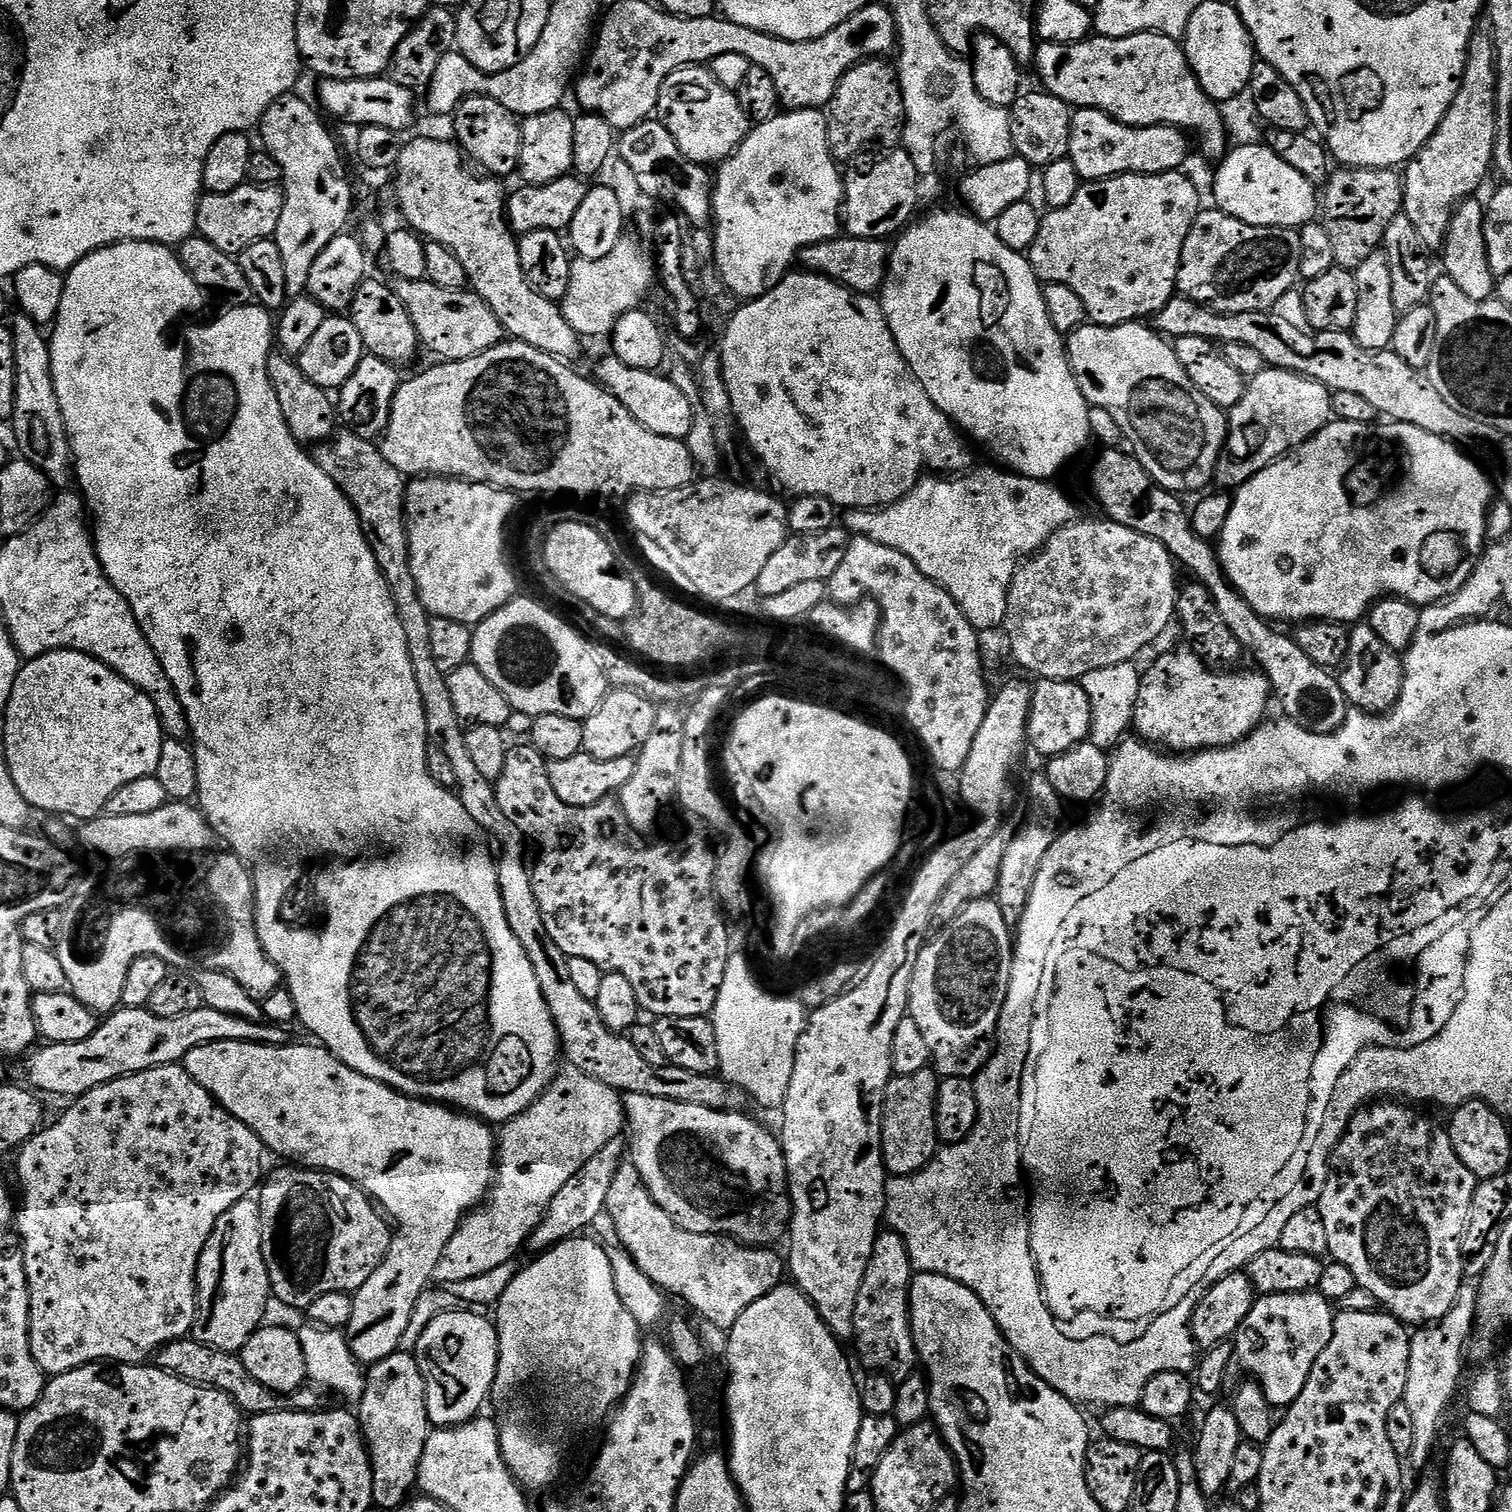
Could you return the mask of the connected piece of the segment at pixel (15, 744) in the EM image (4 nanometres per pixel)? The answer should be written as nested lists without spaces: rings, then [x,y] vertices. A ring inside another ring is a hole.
[[[63,648],[31,657],[21,667],[20,673],[16,675],[8,706],[3,709],[2,716],[4,716],[2,726],[6,730],[6,762],[10,766],[10,774],[14,778],[14,786],[18,786],[18,790],[22,790],[22,798],[26,798],[28,805],[37,813],[52,812],[48,814],[56,818],[73,816],[76,822],[95,820],[107,809],[110,798],[114,798],[114,794],[118,794],[118,790],[122,790],[122,786],[134,782],[137,778],[155,776],[158,770],[158,757],[162,755],[162,746],[166,739],[164,728],[160,725],[158,710],[154,706],[154,702],[150,702],[150,698],[145,692],[138,690],[138,686],[126,682],[126,678],[122,678],[117,672],[110,670],[110,666],[73,648]]]

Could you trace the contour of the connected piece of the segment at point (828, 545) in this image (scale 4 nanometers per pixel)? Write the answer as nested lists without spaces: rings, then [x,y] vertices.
[[[837,526],[830,530],[822,530],[820,534],[792,534],[774,550],[774,555],[762,566],[762,574],[758,574],[754,588],[760,591],[761,597],[777,596],[801,582],[826,582],[842,566],[842,558],[848,553],[850,533],[847,528]]]

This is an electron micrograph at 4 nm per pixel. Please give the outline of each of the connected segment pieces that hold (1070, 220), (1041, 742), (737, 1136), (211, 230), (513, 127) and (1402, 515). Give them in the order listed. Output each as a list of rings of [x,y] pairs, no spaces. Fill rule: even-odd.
[[[1180,170],[1159,172],[1158,174],[1131,172],[1121,176],[1111,176],[1105,180],[1089,180],[1081,183],[1078,194],[1074,194],[1074,202],[1070,202],[1070,206],[1051,209],[1040,221],[1038,238],[1034,238],[1034,246],[1026,253],[1028,261],[1032,263],[1032,269],[1036,272],[1036,279],[1044,284],[1065,284],[1070,286],[1070,290],[1074,290],[1074,294],[1078,294],[1078,298],[1082,298],[1082,306],[1086,306],[1088,320],[1093,324],[1113,328],[1119,324],[1135,324],[1154,318],[1162,310],[1162,306],[1166,306],[1166,302],[1170,302],[1172,297],[1177,295],[1176,279],[1180,269],[1182,246],[1202,211],[1200,192],[1196,189],[1195,182],[1190,177],[1183,176],[1184,174]]]
[[[1042,680],[1034,684],[1032,718],[1028,721],[1028,744],[1043,758],[1051,758],[1085,743],[1092,730],[1090,698],[1075,680]]]
[[[634,1092],[627,1093],[623,1101],[626,1128],[632,1131],[630,1163],[638,1166],[654,1202],[683,1228],[694,1234],[730,1236],[753,1246],[775,1245],[775,1240],[789,1231],[792,1197],[788,1195],[788,1167],[775,1131],[743,1116],[740,1110],[707,1108]]]
[[[244,183],[226,194],[204,194],[201,195],[200,205],[196,208],[196,232],[210,246],[218,246],[228,256],[239,257],[246,246],[254,246],[254,242],[271,240],[278,230],[278,218],[282,218],[284,209],[284,194],[279,187],[267,188],[257,184]]]
[[[467,96],[456,107],[456,136],[454,140],[462,149],[465,157],[473,165],[481,164],[483,171],[493,178],[505,178],[517,171],[522,154],[521,121],[511,112],[489,96]]]
[[[1333,419],[1332,423],[1327,424],[1317,436],[1311,436],[1302,447],[1275,460],[1269,468],[1263,468],[1241,488],[1235,489],[1230,518],[1226,518],[1226,526],[1218,538],[1219,558],[1228,582],[1268,622],[1332,620],[1336,624],[1352,626],[1363,621],[1369,615],[1372,605],[1381,598],[1399,598],[1417,606],[1431,606],[1455,596],[1462,590],[1462,586],[1466,586],[1472,571],[1486,551],[1488,514],[1494,503],[1493,477],[1491,480],[1460,448],[1463,447],[1418,426],[1395,422],[1359,424]],[[1380,448],[1388,455],[1388,461],[1381,468]]]

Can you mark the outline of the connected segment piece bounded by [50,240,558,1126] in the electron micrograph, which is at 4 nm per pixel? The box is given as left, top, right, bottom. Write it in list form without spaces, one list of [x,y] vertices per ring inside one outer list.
[[[123,240],[123,242],[122,242],[122,243],[120,243],[120,244],[111,244],[111,245],[110,245],[110,246],[106,246],[106,247],[105,247],[105,248],[99,248],[99,249],[98,249],[98,251],[96,251],[96,252],[92,252],[92,253],[90,253],[90,255],[88,255],[88,256],[87,256],[87,257],[86,257],[86,258],[82,258],[82,259],[81,259],[81,260],[80,260],[80,261],[79,261],[79,262],[78,262],[78,263],[76,263],[76,265],[75,265],[75,266],[74,266],[74,267],[72,267],[72,268],[69,268],[69,269],[67,269],[67,272],[66,272],[66,275],[65,275],[65,276],[64,276],[64,293],[63,293],[63,294],[62,294],[62,306],[58,306],[58,314],[57,314],[57,315],[56,315],[56,318],[55,318],[55,321],[54,321],[54,327],[53,327],[53,328],[52,328],[52,329],[51,329],[51,331],[52,331],[52,330],[53,330],[53,332],[50,332],[50,347],[51,347],[51,349],[52,349],[52,377],[53,377],[53,378],[54,378],[54,390],[55,390],[55,391],[56,391],[56,393],[57,393],[57,394],[58,394],[58,406],[59,406],[59,407],[60,407],[60,409],[61,409],[61,410],[62,410],[62,418],[63,418],[63,419],[64,419],[64,425],[65,425],[65,426],[66,426],[66,430],[67,430],[67,431],[68,431],[68,443],[69,443],[69,444],[71,444],[71,446],[72,446],[72,454],[73,454],[73,457],[74,457],[74,460],[75,460],[75,463],[76,463],[76,464],[77,464],[77,465],[78,465],[78,467],[77,467],[77,468],[76,468],[76,469],[75,469],[75,472],[74,472],[74,476],[77,476],[77,478],[78,478],[78,479],[80,479],[80,488],[81,488],[81,489],[80,489],[80,488],[79,488],[79,491],[80,491],[80,492],[81,492],[81,493],[82,493],[82,495],[83,495],[83,497],[84,497],[84,499],[85,499],[85,501],[86,501],[86,504],[87,504],[87,507],[88,507],[88,508],[89,508],[89,509],[90,509],[90,512],[91,512],[91,515],[92,515],[92,512],[93,512],[93,514],[94,514],[94,515],[96,515],[96,524],[95,524],[95,520],[94,520],[94,543],[95,543],[95,546],[96,546],[96,553],[97,553],[97,554],[98,554],[98,556],[99,556],[99,558],[100,558],[100,565],[102,565],[102,567],[104,567],[104,574],[105,574],[105,576],[107,576],[107,578],[108,578],[108,580],[109,580],[109,582],[111,582],[111,584],[112,584],[112,585],[113,585],[113,586],[114,586],[114,587],[116,587],[116,589],[117,589],[117,590],[118,590],[118,594],[122,594],[122,598],[126,598],[126,602],[127,602],[127,603],[128,603],[128,605],[129,605],[129,606],[130,606],[130,610],[131,610],[131,611],[132,611],[132,613],[133,613],[133,614],[134,614],[134,618],[135,618],[135,619],[136,619],[136,621],[138,621],[138,622],[139,622],[139,624],[140,624],[140,629],[141,629],[141,630],[142,630],[142,634],[146,634],[146,642],[150,642],[150,646],[151,646],[151,647],[152,647],[152,649],[153,649],[153,650],[154,650],[154,654],[155,654],[155,655],[156,655],[156,657],[157,657],[157,658],[158,658],[158,662],[159,662],[159,663],[160,663],[160,665],[161,665],[161,666],[162,666],[162,670],[166,670],[166,678],[170,678],[170,682],[171,682],[171,683],[172,683],[172,685],[173,685],[173,686],[174,686],[174,690],[175,690],[175,691],[176,691],[176,693],[177,693],[177,694],[178,694],[178,698],[179,698],[179,699],[180,699],[180,701],[181,701],[181,702],[182,702],[182,710],[183,710],[183,711],[184,711],[184,713],[185,713],[185,714],[186,714],[186,718],[187,718],[187,719],[188,719],[188,731],[189,731],[189,733],[190,733],[190,740],[191,740],[191,743],[192,743],[192,744],[193,744],[193,745],[194,745],[194,751],[195,751],[195,754],[196,754],[196,765],[197,765],[197,766],[198,766],[198,790],[197,790],[197,791],[196,791],[196,796],[197,796],[197,797],[198,797],[198,804],[199,804],[199,807],[200,807],[200,808],[201,808],[201,809],[202,809],[202,811],[203,811],[203,813],[204,813],[204,815],[205,815],[205,816],[207,816],[207,818],[208,818],[208,822],[209,822],[209,824],[211,824],[211,826],[212,826],[212,831],[213,831],[213,833],[215,833],[215,835],[216,835],[216,836],[217,836],[217,837],[219,837],[219,839],[220,839],[220,836],[221,836],[221,838],[222,838],[222,839],[224,839],[224,840],[225,840],[225,842],[226,842],[226,843],[228,843],[228,844],[229,844],[229,846],[230,846],[230,847],[232,847],[232,848],[229,848],[229,849],[231,849],[231,851],[232,851],[232,852],[233,852],[233,853],[234,853],[234,855],[235,855],[235,856],[237,856],[237,858],[238,858],[238,859],[240,859],[240,860],[242,860],[242,861],[244,861],[244,863],[245,863],[245,864],[246,864],[246,865],[247,865],[247,866],[248,866],[248,868],[249,868],[249,869],[250,869],[250,873],[251,873],[251,875],[252,875],[252,882],[253,882],[253,885],[254,885],[254,887],[255,887],[255,889],[256,889],[256,929],[257,929],[257,930],[258,930],[258,938],[259,938],[259,939],[260,939],[260,941],[261,941],[261,942],[262,942],[262,946],[263,946],[263,947],[264,947],[264,949],[265,949],[265,950],[266,950],[266,954],[267,954],[267,955],[268,955],[268,957],[269,957],[269,958],[271,958],[271,959],[272,959],[272,961],[273,961],[273,962],[274,962],[274,966],[278,966],[278,970],[279,970],[279,971],[280,971],[280,974],[281,974],[281,977],[282,977],[282,980],[283,980],[283,983],[284,983],[284,984],[285,984],[285,985],[286,985],[286,987],[287,987],[287,990],[288,990],[288,993],[289,993],[289,994],[291,994],[291,996],[292,996],[292,997],[293,997],[293,998],[294,998],[294,1006],[295,1006],[295,1007],[296,1007],[296,1015],[297,1015],[297,1017],[298,1017],[298,1020],[299,1020],[299,1023],[300,1023],[300,1024],[301,1024],[301,1025],[302,1025],[302,1024],[303,1024],[303,1023],[304,1023],[304,1028],[305,1028],[305,1030],[306,1030],[306,1031],[308,1031],[308,1032],[313,1032],[313,1034],[314,1034],[314,1035],[316,1035],[316,1036],[317,1036],[317,1038],[316,1038],[316,1037],[315,1037],[315,1039],[316,1039],[316,1040],[317,1040],[317,1041],[319,1041],[319,1043],[320,1043],[320,1044],[321,1044],[321,1045],[323,1045],[323,1047],[325,1047],[325,1048],[327,1048],[327,1050],[328,1050],[328,1052],[329,1052],[329,1053],[330,1053],[330,1054],[334,1054],[334,1055],[335,1055],[335,1056],[336,1056],[336,1057],[337,1057],[337,1058],[338,1058],[338,1059],[340,1059],[340,1061],[342,1061],[342,1063],[344,1063],[344,1064],[345,1064],[345,1065],[346,1065],[346,1066],[350,1066],[350,1070],[358,1070],[358,1074],[366,1074],[366,1078],[374,1078],[374,1079],[375,1079],[375,1080],[377,1080],[377,1081],[378,1081],[378,1082],[382,1082],[382,1083],[383,1083],[383,1084],[385,1084],[385,1085],[386,1085],[386,1086],[390,1086],[390,1087],[391,1087],[391,1088],[392,1088],[392,1089],[393,1089],[393,1090],[395,1090],[395,1091],[396,1091],[396,1092],[401,1092],[401,1093],[402,1093],[402,1094],[403,1094],[403,1096],[414,1096],[414,1097],[416,1097],[416,1099],[417,1099],[417,1100],[431,1100],[431,1101],[433,1101],[433,1102],[439,1102],[439,1103],[441,1103],[441,1104],[443,1104],[443,1105],[445,1105],[445,1106],[455,1106],[455,1107],[456,1107],[456,1108],[457,1108],[457,1109],[459,1109],[459,1111],[461,1111],[461,1112],[463,1112],[463,1113],[465,1113],[465,1114],[471,1114],[471,1115],[473,1115],[473,1116],[475,1116],[475,1117],[477,1117],[477,1118],[479,1118],[479,1119],[481,1119],[481,1120],[483,1120],[483,1121],[485,1121],[485,1122],[491,1122],[491,1123],[492,1123],[492,1124],[493,1124],[493,1125],[496,1125],[496,1126],[500,1126],[500,1125],[503,1125],[503,1123],[504,1123],[504,1121],[506,1121],[506,1120],[513,1120],[513,1119],[514,1119],[514,1118],[515,1118],[515,1116],[517,1116],[517,1115],[518,1115],[518,1114],[522,1114],[522,1113],[523,1113],[523,1112],[524,1112],[524,1111],[526,1111],[526,1110],[527,1110],[527,1108],[529,1108],[529,1106],[531,1106],[531,1104],[533,1104],[533,1102],[535,1102],[535,1100],[537,1100],[537,1099],[538,1099],[538,1097],[540,1097],[540,1095],[541,1095],[541,1094],[543,1094],[543,1093],[544,1093],[544,1092],[545,1092],[545,1090],[546,1090],[546,1089],[547,1089],[547,1088],[548,1088],[548,1085],[549,1085],[549,1084],[551,1084],[551,1082],[552,1082],[552,1077],[553,1077],[553,1076],[555,1076],[555,1075],[557,1075],[557,1072],[558,1072],[558,1067],[557,1067],[557,1068],[556,1068],[556,1056],[557,1056],[557,1060],[558,1060],[558,1041],[557,1041],[557,1038],[556,1038],[556,1027],[555,1027],[555,1026],[554,1026],[554,1022],[553,1022],[553,1021],[552,1021],[552,1015],[551,1015],[551,1014],[550,1014],[550,1010],[549,1010],[549,1009],[548,1009],[548,1007],[547,1007],[547,1006],[546,1006],[546,1002],[545,1002],[545,1001],[544,1001],[544,999],[543,999],[543,998],[542,998],[542,990],[541,990],[541,989],[540,989],[540,987],[539,987],[539,986],[538,986],[538,977],[536,977],[536,975],[535,975],[535,974],[534,974],[534,966],[530,966],[530,958],[526,958],[526,950],[525,950],[525,949],[524,949],[524,947],[523,947],[523,946],[522,946],[522,942],[518,942],[518,938],[514,938],[514,930],[510,930],[510,922],[506,922],[506,910],[502,910],[502,894],[501,894],[501,893],[500,893],[500,891],[499,891],[499,890],[498,890],[498,874],[497,874],[497,873],[496,873],[496,860],[495,860],[495,859],[494,859],[494,852],[493,852],[493,849],[492,849],[492,848],[491,848],[491,847],[490,847],[490,840],[489,840],[489,837],[488,837],[488,836],[487,836],[487,835],[486,835],[486,834],[485,834],[485,832],[483,832],[483,831],[482,831],[482,830],[481,830],[481,829],[480,829],[480,827],[479,827],[479,826],[478,826],[478,822],[474,822],[474,818],[470,818],[470,814],[469,814],[469,813],[468,813],[468,811],[467,811],[467,810],[466,810],[466,806],[462,806],[462,802],[461,802],[461,801],[460,801],[460,798],[459,798],[459,796],[457,796],[457,795],[456,795],[456,793],[455,793],[455,791],[452,791],[452,790],[449,790],[449,789],[447,789],[447,788],[443,788],[443,787],[442,787],[442,786],[441,786],[441,785],[440,785],[440,784],[439,784],[439,783],[438,783],[438,782],[436,782],[436,781],[435,781],[435,780],[434,780],[434,778],[432,778],[432,777],[431,777],[431,776],[430,776],[430,770],[429,770],[429,769],[428,769],[428,768],[427,768],[427,748],[428,748],[428,745],[429,745],[429,743],[430,743],[430,741],[429,741],[429,738],[428,738],[428,731],[427,731],[427,730],[426,730],[426,710],[422,710],[422,694],[418,694],[418,682],[414,682],[414,666],[413,666],[413,665],[412,665],[412,663],[411,663],[411,662],[410,662],[410,650],[409,650],[409,649],[408,649],[408,647],[407,647],[407,646],[406,646],[406,634],[405,634],[405,633],[404,633],[404,632],[403,632],[403,630],[402,630],[402,618],[398,618],[398,610],[397,610],[397,609],[396,609],[396,607],[395,607],[395,606],[394,606],[394,598],[393,598],[393,597],[392,597],[392,595],[391,595],[391,594],[390,594],[390,586],[389,586],[389,585],[388,585],[388,583],[387,583],[387,582],[386,582],[386,578],[385,578],[385,577],[384,577],[384,575],[382,575],[382,573],[381,573],[381,572],[380,572],[380,567],[379,567],[379,566],[378,566],[378,562],[377,562],[377,561],[376,561],[376,559],[375,559],[375,558],[374,558],[374,550],[373,550],[373,549],[372,549],[372,547],[371,547],[371,546],[370,546],[370,542],[369,542],[369,541],[368,541],[368,539],[367,539],[367,538],[366,538],[366,534],[365,534],[365,533],[364,533],[364,531],[363,531],[363,530],[362,530],[362,526],[361,526],[361,525],[360,525],[360,519],[359,519],[359,518],[358,518],[358,514],[357,514],[357,513],[356,513],[356,511],[355,511],[355,510],[354,510],[354,506],[353,506],[353,505],[352,505],[352,503],[351,503],[351,502],[350,502],[350,501],[349,501],[349,500],[348,500],[348,499],[347,499],[347,498],[346,498],[346,494],[342,494],[342,490],[341,490],[341,489],[340,489],[340,487],[339,487],[339,486],[337,486],[337,484],[336,484],[336,483],[335,483],[335,482],[334,482],[334,478],[330,478],[330,474],[326,474],[326,470],[322,470],[322,469],[321,469],[321,468],[320,468],[320,467],[319,467],[319,466],[317,466],[317,465],[316,465],[316,462],[315,462],[315,459],[313,459],[313,457],[312,457],[312,456],[311,456],[311,455],[309,455],[309,453],[308,453],[308,456],[307,456],[307,454],[306,454],[306,453],[304,453],[304,452],[307,452],[307,451],[306,451],[306,448],[305,448],[305,445],[302,445],[302,444],[299,444],[299,443],[298,443],[298,441],[297,441],[297,440],[296,440],[296,439],[295,439],[295,438],[294,438],[294,434],[290,434],[290,426],[286,426],[286,418],[282,418],[282,406],[278,406],[278,394],[277,394],[277,393],[276,393],[276,391],[275,391],[275,390],[274,390],[274,386],[273,386],[273,385],[272,385],[272,383],[271,383],[271,382],[270,382],[270,378],[269,378],[269,377],[268,377],[268,357],[269,357],[269,356],[271,356],[271,355],[272,355],[272,353],[273,353],[273,351],[274,351],[274,316],[273,316],[273,313],[272,313],[272,312],[271,312],[271,311],[268,311],[268,310],[265,310],[265,309],[264,309],[264,308],[263,308],[263,307],[260,307],[260,306],[255,306],[255,307],[256,307],[256,308],[248,308],[248,307],[252,307],[252,306],[236,306],[236,309],[234,309],[234,310],[233,310],[233,312],[224,312],[224,313],[222,313],[222,314],[221,314],[221,316],[220,316],[220,317],[218,317],[218,318],[217,318],[217,320],[212,320],[212,321],[210,321],[210,322],[209,322],[209,324],[200,324],[200,320],[199,320],[199,318],[198,318],[198,317],[196,317],[196,315],[198,315],[198,314],[199,314],[199,312],[200,312],[200,311],[202,311],[202,310],[203,310],[203,308],[204,308],[204,296],[205,296],[205,297],[206,297],[206,292],[205,292],[205,289],[203,289],[203,288],[200,288],[200,287],[199,287],[199,286],[198,286],[198,282],[194,282],[194,278],[193,278],[193,277],[192,277],[192,275],[190,275],[190,273],[188,273],[188,267],[187,267],[187,266],[186,266],[186,265],[184,265],[184,263],[183,263],[183,262],[182,262],[182,261],[181,261],[181,260],[180,260],[180,258],[179,258],[179,255],[178,255],[178,252],[177,252],[177,249],[176,249],[176,248],[175,248],[175,247],[172,247],[172,246],[169,246],[169,245],[167,245],[167,244],[157,244],[157,243],[156,243],[156,241],[155,241],[155,240]]]

